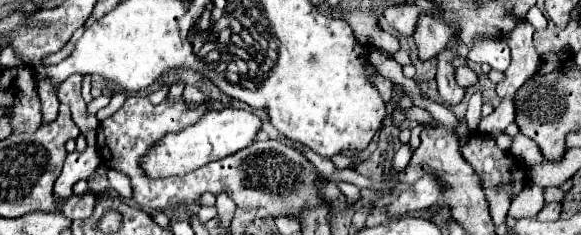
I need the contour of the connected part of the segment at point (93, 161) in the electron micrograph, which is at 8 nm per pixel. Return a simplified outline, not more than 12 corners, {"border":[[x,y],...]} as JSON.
{"border":[[90,145],[70,153],[56,181],[56,195],[68,199],[72,185],[88,179],[100,165],[100,153]]}

